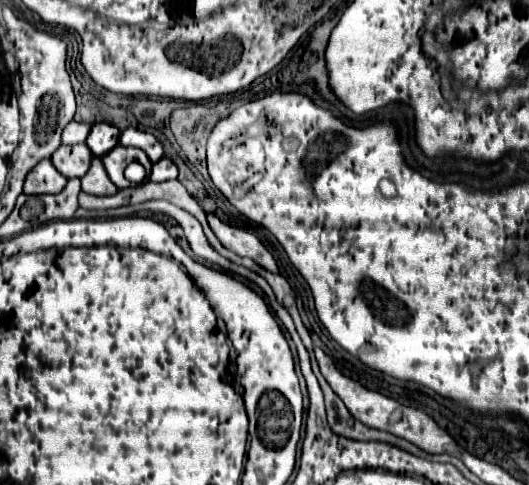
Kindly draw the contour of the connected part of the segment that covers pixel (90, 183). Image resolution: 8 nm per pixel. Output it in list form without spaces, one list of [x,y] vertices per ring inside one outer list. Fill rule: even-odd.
[[[96,156],[92,158],[90,170],[82,178],[82,190],[86,194],[96,194],[96,196],[108,196],[108,194],[116,194],[118,192],[118,188],[110,182],[102,160],[96,158]]]

